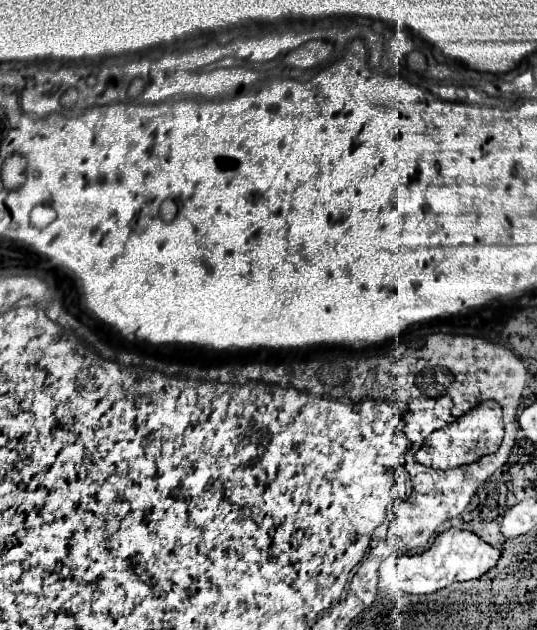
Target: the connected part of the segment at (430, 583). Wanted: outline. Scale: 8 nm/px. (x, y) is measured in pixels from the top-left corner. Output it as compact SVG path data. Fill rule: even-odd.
M451 528L447 532L441 532L427 552L415 554L415 556L399 556L397 585L403 592L409 592L409 594L433 594L453 582L465 582L471 578L479 578L481 574L485 574L497 564L499 556L501 552L489 546L487 542L483 542L477 534Z

